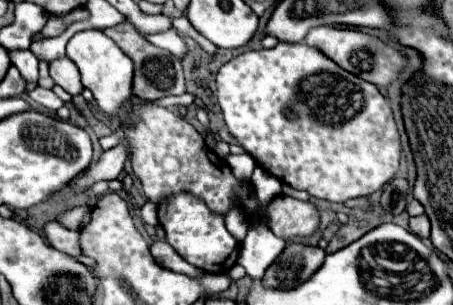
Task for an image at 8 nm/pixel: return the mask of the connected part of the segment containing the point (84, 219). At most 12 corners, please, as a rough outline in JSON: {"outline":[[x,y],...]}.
{"outline":[[78,205],[64,211],[58,223],[70,231],[88,225],[92,207]]}

